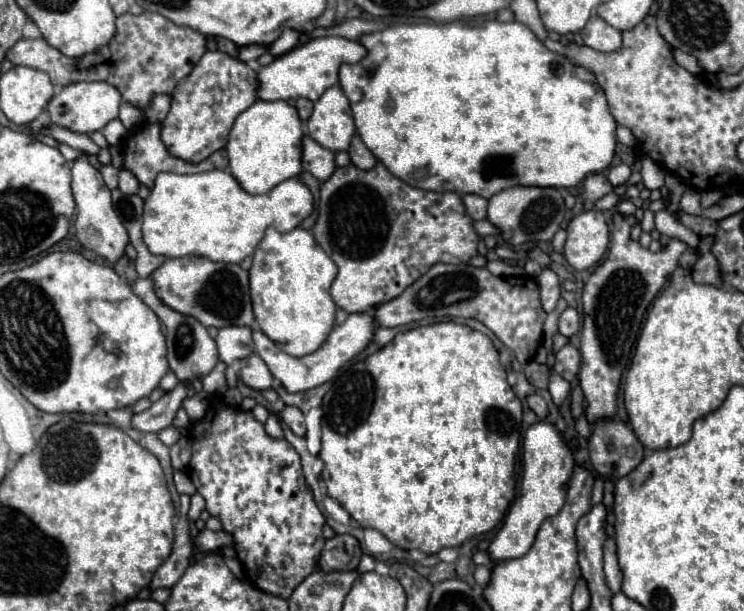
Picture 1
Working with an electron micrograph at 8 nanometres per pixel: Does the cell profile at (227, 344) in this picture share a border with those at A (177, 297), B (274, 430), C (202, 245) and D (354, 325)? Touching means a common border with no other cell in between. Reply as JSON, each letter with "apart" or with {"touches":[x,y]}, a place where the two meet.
{"A":{"touches":[235,325]},"B":"apart","C":"apart","D":{"touches":[253,340]}}

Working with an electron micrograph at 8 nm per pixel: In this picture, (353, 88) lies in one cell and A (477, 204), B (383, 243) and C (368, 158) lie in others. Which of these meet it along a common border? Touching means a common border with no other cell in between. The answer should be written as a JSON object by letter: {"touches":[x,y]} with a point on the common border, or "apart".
{"A":{"touches":[476,194]},"B":{"touches":[412,185]},"C":{"touches":[365,146]}}

